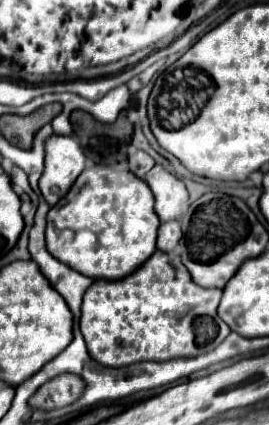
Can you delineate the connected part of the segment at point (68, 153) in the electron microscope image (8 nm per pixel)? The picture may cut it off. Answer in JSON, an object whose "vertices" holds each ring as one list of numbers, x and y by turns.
{"vertices":[[53,133,45,141,45,169,39,189,49,205,55,205,85,169,85,153,75,135]]}

